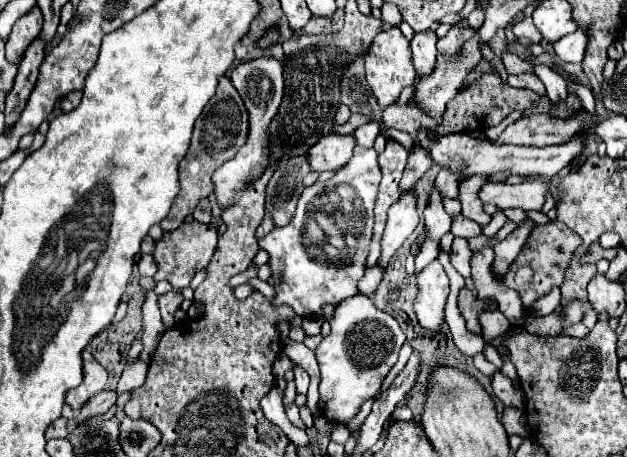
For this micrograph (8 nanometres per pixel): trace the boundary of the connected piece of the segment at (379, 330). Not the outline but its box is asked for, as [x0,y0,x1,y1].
[315,295,405,423]

